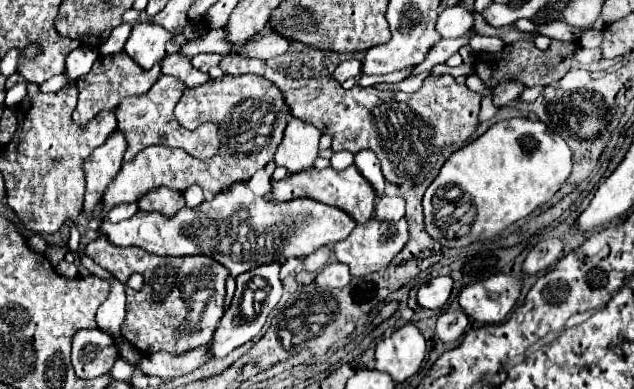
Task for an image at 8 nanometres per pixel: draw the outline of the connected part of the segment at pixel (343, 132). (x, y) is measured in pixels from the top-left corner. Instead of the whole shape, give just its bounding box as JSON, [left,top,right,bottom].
[220,55,482,185]

